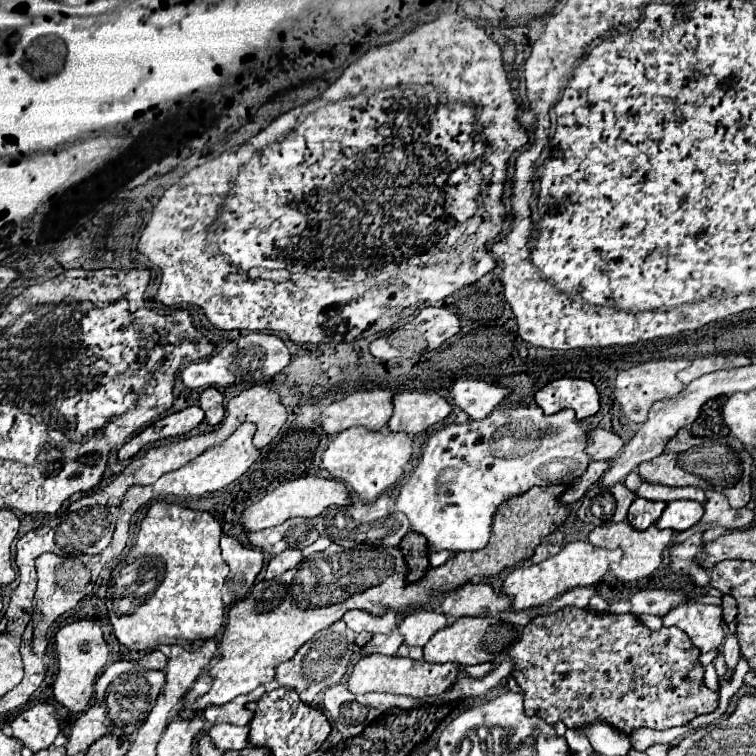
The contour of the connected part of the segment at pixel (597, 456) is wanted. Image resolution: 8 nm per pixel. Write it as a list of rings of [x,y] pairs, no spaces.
[[[604,428],[592,430],[590,440],[592,444],[586,448],[586,452],[592,460],[614,460],[620,448],[624,446],[622,438],[614,430],[604,430]]]

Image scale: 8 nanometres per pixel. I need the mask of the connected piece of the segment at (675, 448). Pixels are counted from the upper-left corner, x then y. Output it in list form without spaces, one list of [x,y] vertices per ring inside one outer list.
[[[698,420],[692,426],[684,428],[684,438],[680,438],[680,434],[674,436],[672,440],[668,440],[660,456],[640,464],[638,474],[650,484],[698,486],[702,490],[718,490],[724,492],[732,508],[744,508],[750,500],[750,466],[752,458],[748,450],[722,428],[722,420],[718,420],[718,426],[712,426],[712,430]]]

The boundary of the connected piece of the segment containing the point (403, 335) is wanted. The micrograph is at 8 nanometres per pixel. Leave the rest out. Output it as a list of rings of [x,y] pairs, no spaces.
[[[426,306],[422,308],[414,320],[410,320],[408,324],[400,326],[398,332],[390,332],[390,334],[384,334],[380,338],[376,338],[374,342],[370,342],[370,354],[374,354],[376,358],[384,358],[384,360],[390,360],[390,358],[398,358],[398,356],[404,356],[404,358],[412,358],[414,354],[418,356],[422,350],[434,350],[438,348],[442,342],[446,342],[450,336],[454,336],[456,332],[460,330],[460,322],[458,322],[458,316],[448,312],[446,308],[436,308],[436,306]]]

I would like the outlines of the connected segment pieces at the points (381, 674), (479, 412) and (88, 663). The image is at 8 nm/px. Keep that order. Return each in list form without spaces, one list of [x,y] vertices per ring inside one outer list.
[[[372,654],[364,656],[356,662],[346,686],[350,692],[366,694],[366,692],[390,692],[390,694],[404,694],[412,698],[424,698],[424,696],[436,696],[442,694],[446,688],[450,688],[456,680],[456,664],[430,664],[430,662],[418,662],[412,658],[400,658],[400,656],[382,656]]]
[[[458,380],[450,394],[456,408],[466,412],[472,420],[484,420],[510,392],[508,388],[500,388],[484,380]]]
[[[76,620],[62,626],[56,632],[56,656],[58,656],[58,676],[54,682],[54,698],[70,712],[86,710],[94,694],[94,682],[104,664],[108,662],[108,644],[102,638],[100,626],[90,620]]]

